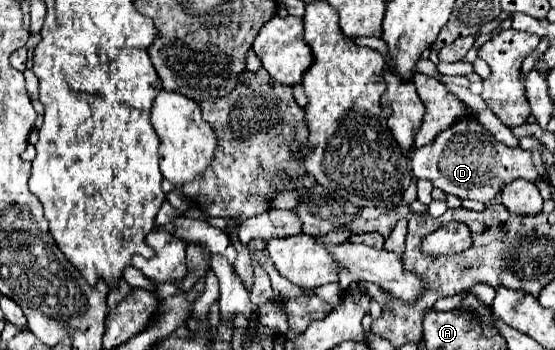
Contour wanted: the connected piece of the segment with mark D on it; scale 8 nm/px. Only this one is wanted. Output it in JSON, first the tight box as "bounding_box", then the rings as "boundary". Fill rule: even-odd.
{"bounding_box":[411,116,539,204],"boundary":[[[465,116],[455,126],[443,130],[435,142],[413,150],[411,168],[415,178],[431,180],[433,186],[441,188],[447,194],[453,194],[461,200],[471,198],[489,204],[497,198],[503,186],[511,184],[517,178],[537,182],[539,176],[531,162],[531,152],[523,148],[507,148],[497,142],[473,116]]]}

